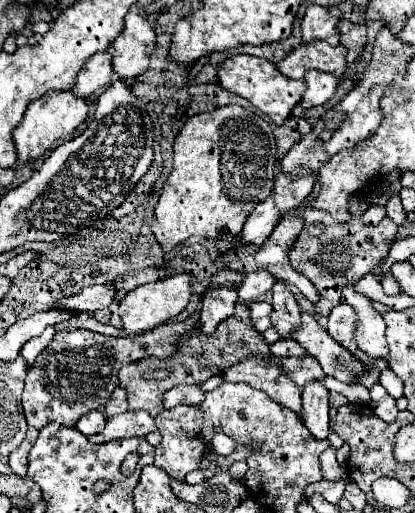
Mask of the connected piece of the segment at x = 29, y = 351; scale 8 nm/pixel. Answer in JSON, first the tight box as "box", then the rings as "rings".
{"box":[20,327,54,367],"rings":[[[48,327],[40,337],[34,337],[34,339],[30,339],[22,349],[20,349],[20,355],[26,359],[26,363],[28,363],[28,367],[36,361],[36,357],[46,349],[46,345],[52,341],[52,337],[54,337],[54,327]]]}

